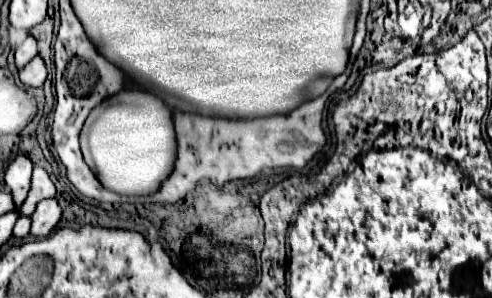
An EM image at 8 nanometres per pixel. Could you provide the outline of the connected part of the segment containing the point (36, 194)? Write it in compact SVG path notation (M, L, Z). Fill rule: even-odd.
M35 166L33 168L33 176L31 176L29 196L25 198L25 202L21 206L21 216L31 216L37 202L41 202L45 198L53 198L53 196L55 196L55 186L53 186L49 174L43 168Z

